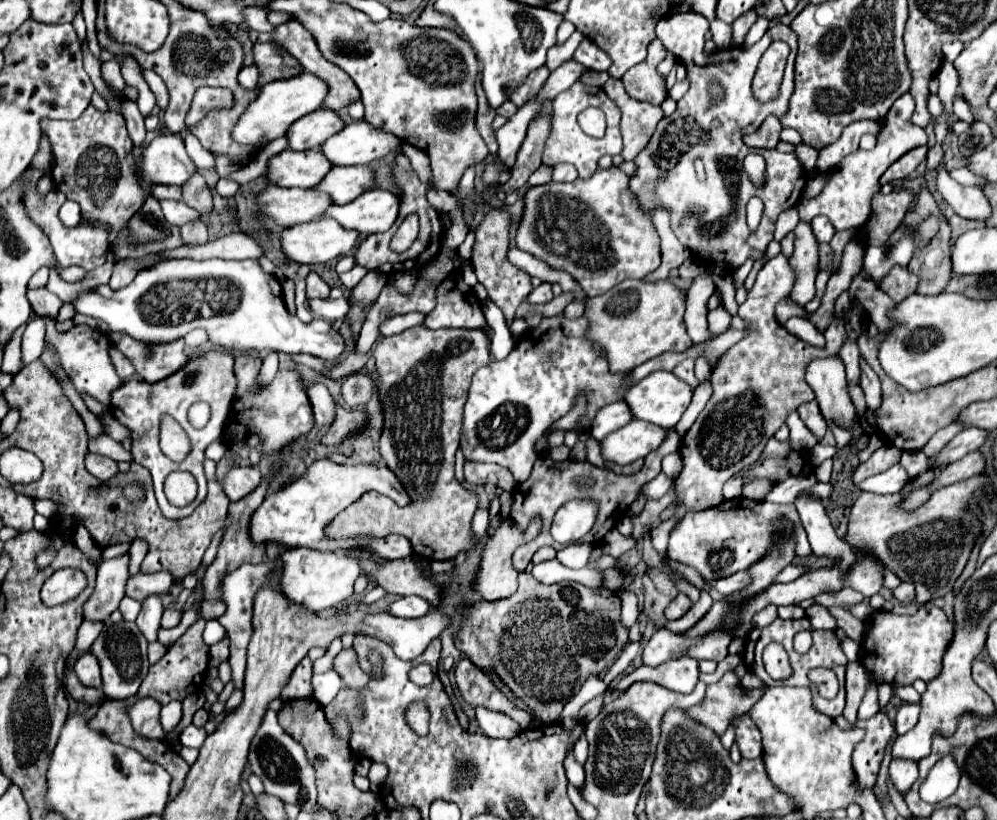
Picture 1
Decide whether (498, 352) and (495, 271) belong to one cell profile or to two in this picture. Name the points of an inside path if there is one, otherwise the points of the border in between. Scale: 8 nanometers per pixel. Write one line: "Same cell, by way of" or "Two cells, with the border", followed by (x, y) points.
Two cells, with the border (488, 298), (491, 299), (491, 301), (495, 303), (495, 305), (499, 309), (501, 309), (502, 314), (505, 316), (507, 325), (510, 326)

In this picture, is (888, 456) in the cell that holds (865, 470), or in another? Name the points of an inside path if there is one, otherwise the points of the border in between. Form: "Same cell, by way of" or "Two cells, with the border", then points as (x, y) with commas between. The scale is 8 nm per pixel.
Same cell, by way of (878, 466)

